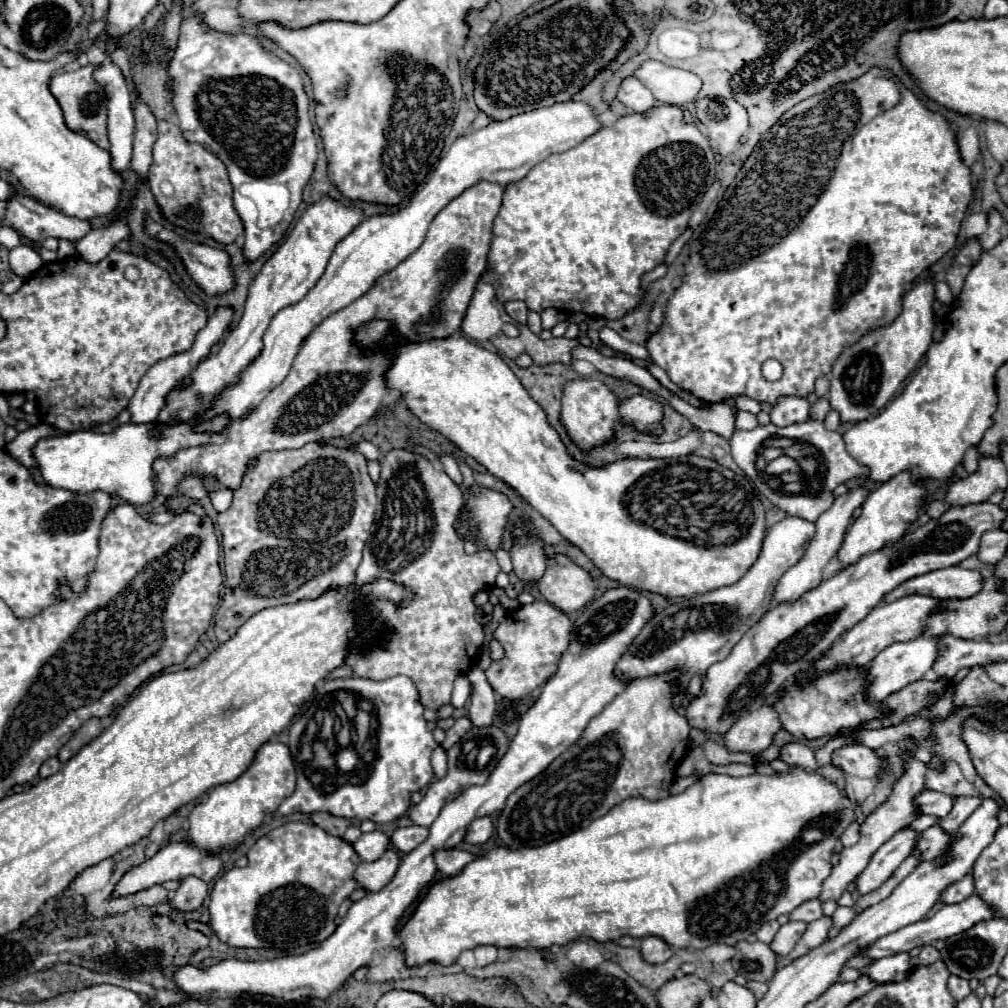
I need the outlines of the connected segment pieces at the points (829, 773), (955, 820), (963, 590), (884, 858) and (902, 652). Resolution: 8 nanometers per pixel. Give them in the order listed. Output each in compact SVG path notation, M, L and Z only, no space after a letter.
M825 766L825 768L821 768L821 770L817 770L823 778L827 778L829 782L833 782L841 792L845 792L845 778L843 778L843 772L841 772L841 768L837 768L837 766Z
M955 796L953 798L953 808L951 812L939 822L947 832L957 830L969 816L971 812L981 804L981 798L965 798L965 796Z
M959 566L943 568L937 572L927 572L925 576L915 576L905 584L899 584L893 592L885 596L883 602L893 602L907 594L925 594L933 598L969 598L981 590L983 576L973 570L963 570Z
M901 830L901 832L897 832L897 836L893 836L889 842L885 842L873 854L869 866L855 878L855 892L863 896L875 888L879 888L895 872L895 868L899 868L899 864L911 854L915 836L917 836L917 832Z
M931 636L931 638L917 638L917 640L909 640L909 642L897 642L891 644L889 648L885 648L869 666L869 702L881 702L885 700L889 694L901 690L903 686L921 680L933 666L935 658L937 658L937 640L939 636Z

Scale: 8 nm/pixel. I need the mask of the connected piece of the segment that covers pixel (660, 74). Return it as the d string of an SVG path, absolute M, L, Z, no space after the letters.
M657 60L643 62L635 70L635 76L663 104L685 106L685 104L695 100L695 96L701 88L701 80L695 74L681 70L681 68L665 66Z

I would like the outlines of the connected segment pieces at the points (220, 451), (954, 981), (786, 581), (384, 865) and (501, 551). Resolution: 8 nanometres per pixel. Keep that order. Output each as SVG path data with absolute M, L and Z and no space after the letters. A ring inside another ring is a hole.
M489 182L475 184L473 188L467 188L461 196L457 196L457 200L451 200L433 218L423 244L405 262L401 262L389 274L383 274L369 294L355 300L351 306L343 308L341 312L329 316L307 336L305 344L301 346L291 366L289 376L273 392L269 392L269 396L249 416L231 422L229 438L225 444L205 444L205 446L185 448L177 452L171 460L157 460L153 464L153 470L159 480L157 484L159 494L175 496L177 494L175 486L183 474L215 476L217 480L221 480L223 486L235 490L241 484L245 466L253 456L259 456L265 450L289 450L289 448L301 448L307 442L317 442L323 438L331 440L331 438L349 436L355 428L371 420L381 410L383 398L389 392L387 370L393 366L393 348L407 342L415 344L425 340L441 340L459 332L461 322L465 318L465 310L475 294L475 286L487 268L487 254L493 240L493 220L503 204L501 200L503 200L503 186L489 184ZM373 320L389 322L389 332L381 340L381 348L365 348L355 340L357 328Z
M951 974L949 976L949 992L955 1000L963 1000L971 992L971 988L969 988L969 982L965 978Z
M859 488L859 490L849 490L849 492L845 492L843 496L839 496L839 498L835 500L835 504L829 508L829 512L823 512L823 514L817 518L817 522L815 522L817 532L815 532L813 540L809 542L809 546L807 546L805 554L801 556L801 560L799 560L793 568L789 568L789 570L781 576L781 580L777 582L775 592L773 592L773 604L797 602L805 592L809 592L811 588L817 588L817 586L823 582L823 568L825 568L825 566L829 564L829 560L837 554L837 550L839 550L841 542L843 542L845 530L847 530L847 526L851 524L853 510L863 504L865 496L867 496L867 490L863 490L863 488Z
M387 850L379 860L375 862L359 862L355 870L357 884L367 892L379 892L389 884L397 872L399 856L395 850Z
M497 548L495 550L495 558L497 558L497 562L499 562L499 566L501 566L501 570L503 572L511 572L513 570L513 564L511 564L511 556L509 556L509 552L505 550L505 548Z

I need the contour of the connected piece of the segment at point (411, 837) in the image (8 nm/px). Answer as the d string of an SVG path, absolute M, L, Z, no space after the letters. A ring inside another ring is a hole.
M409 826L409 828L397 828L395 834L391 836L391 842L395 844L395 848L399 848L401 852L411 852L415 850L419 844L425 842L425 838L429 836L429 830L423 826Z

